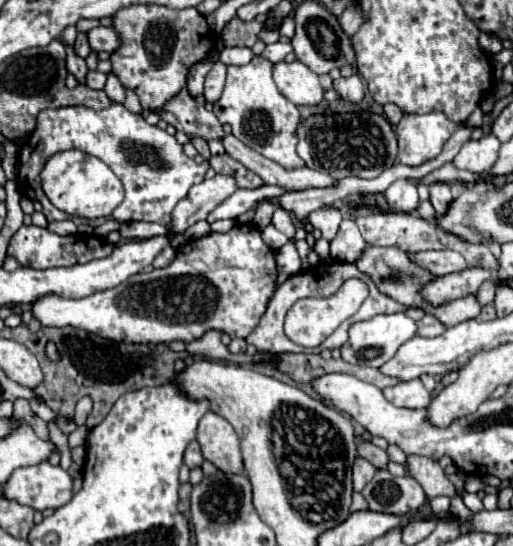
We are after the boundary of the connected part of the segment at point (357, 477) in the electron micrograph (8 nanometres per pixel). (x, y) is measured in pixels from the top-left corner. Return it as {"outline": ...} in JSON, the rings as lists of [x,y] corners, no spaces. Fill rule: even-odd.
{"outline":[[[357,457],[353,463],[353,489],[361,491],[369,479],[373,479],[373,475],[377,473],[377,469],[363,457]]]}

